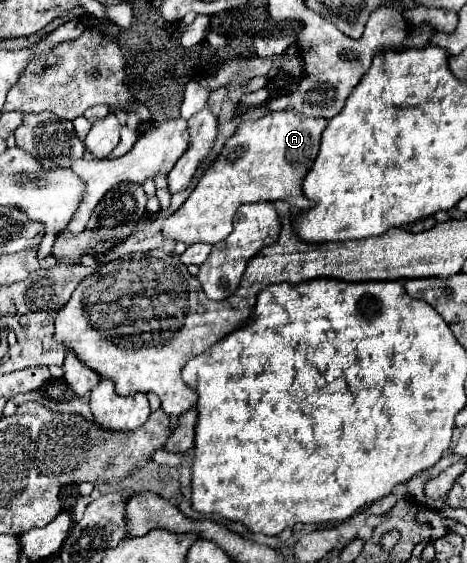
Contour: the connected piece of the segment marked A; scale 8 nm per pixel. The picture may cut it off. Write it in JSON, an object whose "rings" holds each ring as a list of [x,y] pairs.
{"rings":[[[279,110],[279,112],[267,112],[259,120],[247,120],[241,122],[233,136],[227,138],[225,146],[221,148],[219,156],[209,164],[205,174],[201,176],[199,184],[191,192],[191,196],[183,202],[183,206],[173,212],[169,218],[163,220],[163,236],[171,240],[185,242],[187,246],[193,246],[197,242],[209,242],[217,244],[223,238],[227,238],[233,230],[233,216],[235,210],[241,204],[247,202],[265,202],[265,200],[285,200],[291,204],[291,208],[305,210],[311,206],[311,202],[301,192],[301,180],[309,172],[317,152],[319,152],[319,140],[321,132],[325,130],[327,120],[323,118],[307,118],[295,110]]]}

